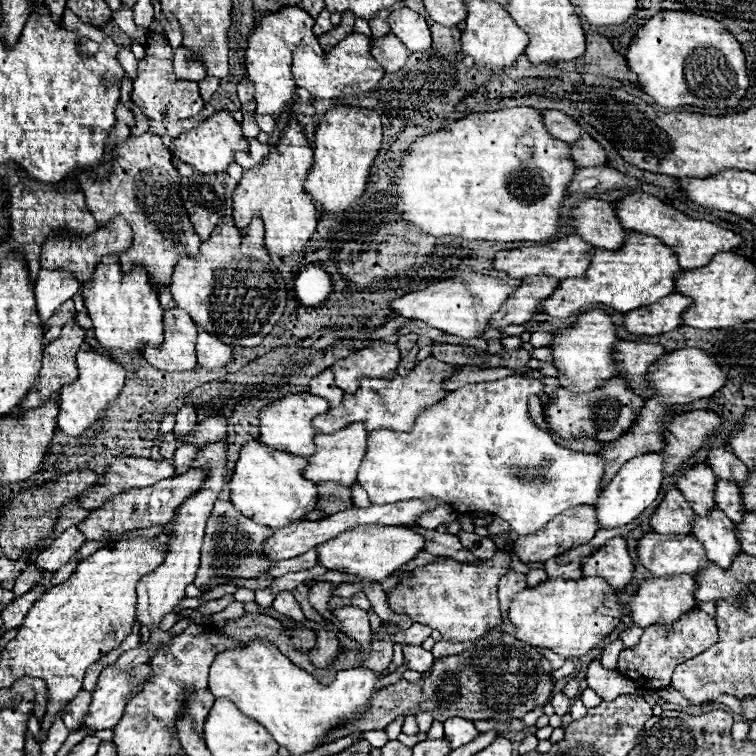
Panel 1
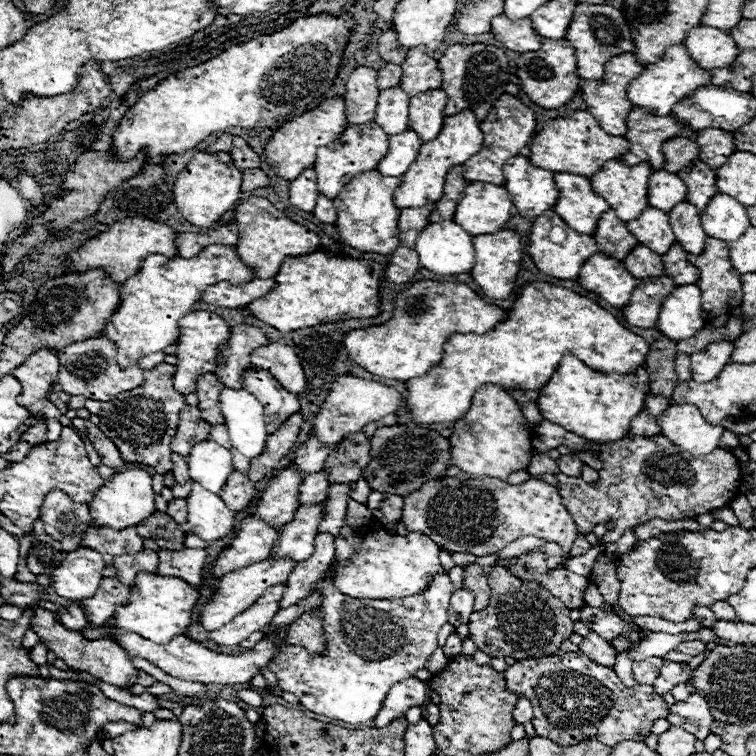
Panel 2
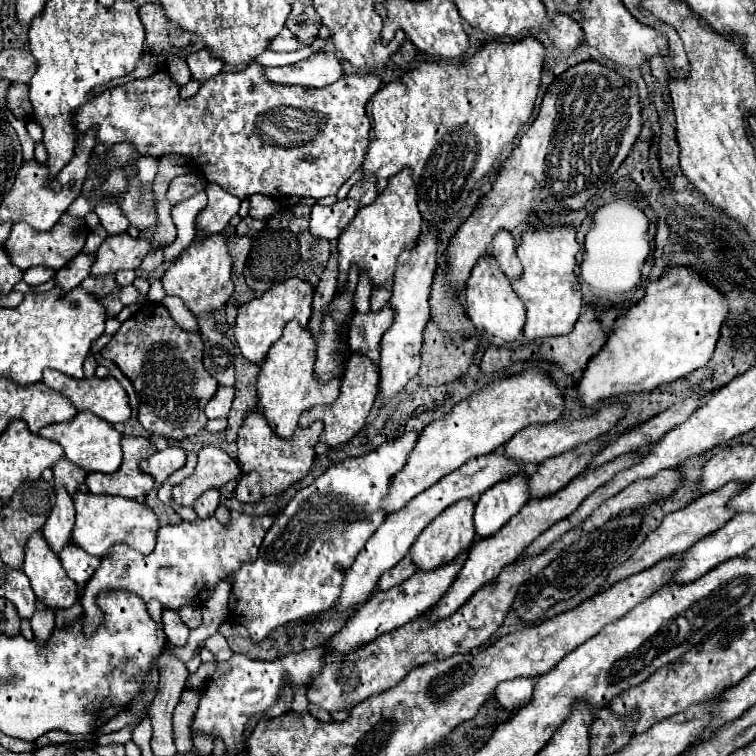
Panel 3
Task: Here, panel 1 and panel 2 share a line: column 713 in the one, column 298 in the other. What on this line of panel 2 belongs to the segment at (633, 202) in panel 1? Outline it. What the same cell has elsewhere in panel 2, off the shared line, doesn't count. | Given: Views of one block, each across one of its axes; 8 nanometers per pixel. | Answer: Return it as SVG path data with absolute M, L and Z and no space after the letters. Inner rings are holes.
M250 196L236 208L236 224L240 240L234 248L248 266L256 268L256 278L274 278L288 256L306 256L320 250L320 238L312 230L292 222L272 202L260 196Z

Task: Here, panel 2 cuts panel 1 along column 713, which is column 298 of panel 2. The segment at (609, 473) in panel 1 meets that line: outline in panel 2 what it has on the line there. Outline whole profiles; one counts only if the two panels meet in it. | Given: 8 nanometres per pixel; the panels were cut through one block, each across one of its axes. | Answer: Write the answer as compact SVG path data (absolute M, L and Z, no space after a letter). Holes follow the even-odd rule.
M250 368L244 374L242 388L262 402L268 420L268 434L274 434L288 420L288 416L300 410L298 398L260 368Z

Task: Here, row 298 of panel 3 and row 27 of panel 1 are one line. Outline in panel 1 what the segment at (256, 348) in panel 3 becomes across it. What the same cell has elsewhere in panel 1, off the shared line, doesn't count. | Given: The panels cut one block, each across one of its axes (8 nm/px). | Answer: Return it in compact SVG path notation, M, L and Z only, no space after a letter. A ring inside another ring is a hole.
M296 6L268 12L256 20L252 34L248 36L244 66L246 66L246 74L254 80L254 88L256 88L254 100L258 104L258 108L256 108L258 114L278 116L284 112L286 106L292 104L294 94L296 94L296 84L294 84L292 72L290 72L292 50L298 48L300 44L312 46L314 50L322 50L318 46L318 38L312 32L312 26L314 26L314 18Z

